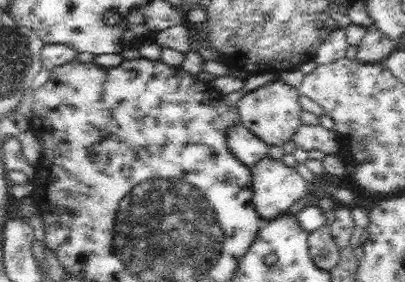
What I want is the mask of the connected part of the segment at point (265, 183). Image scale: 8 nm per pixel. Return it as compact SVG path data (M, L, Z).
M268 155L254 166L255 205L265 220L290 212L300 200L310 196L310 182L286 162Z

